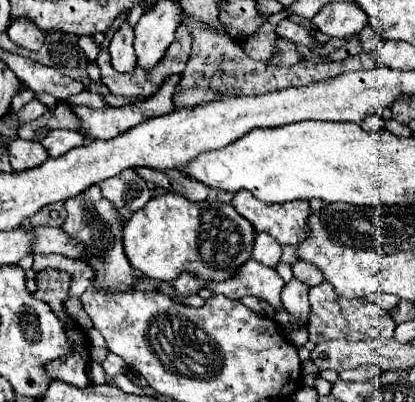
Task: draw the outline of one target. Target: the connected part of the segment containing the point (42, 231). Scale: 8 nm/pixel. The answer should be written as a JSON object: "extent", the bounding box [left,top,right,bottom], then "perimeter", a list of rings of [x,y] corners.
{"extent":[34,227,84,259],"perimeter":[[[34,227],[36,233],[34,253],[60,253],[64,257],[84,259],[84,245],[80,241],[72,241],[60,227]]]}

